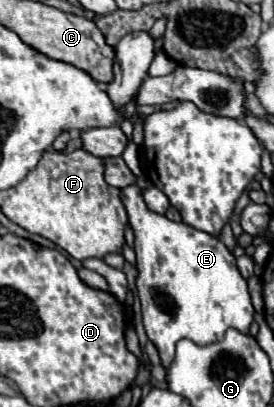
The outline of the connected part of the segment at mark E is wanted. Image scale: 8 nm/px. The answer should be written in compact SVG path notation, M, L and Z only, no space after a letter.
M133 184L121 190L121 200L129 214L129 224L135 232L135 254L137 254L137 294L141 300L141 316L143 326L147 332L147 338L157 346L161 364L165 368L171 366L175 358L175 344L181 338L189 338L195 344L213 344L219 342L227 328L237 328L243 334L249 334L249 328L253 324L255 308L251 304L249 288L245 278L239 274L239 268L235 264L235 256L229 252L229 248L217 238L203 230L197 230L193 226L187 226L185 222L173 222L163 214L151 212L141 196L141 190Z

